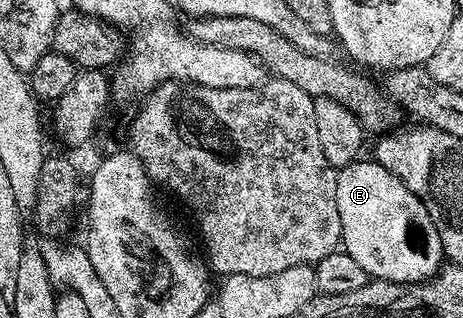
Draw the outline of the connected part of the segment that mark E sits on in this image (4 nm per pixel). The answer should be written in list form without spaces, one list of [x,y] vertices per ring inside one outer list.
[[[360,158],[338,169],[337,214],[341,214],[342,251],[365,266],[368,277],[417,284],[444,267],[437,226],[418,198],[374,158]]]

